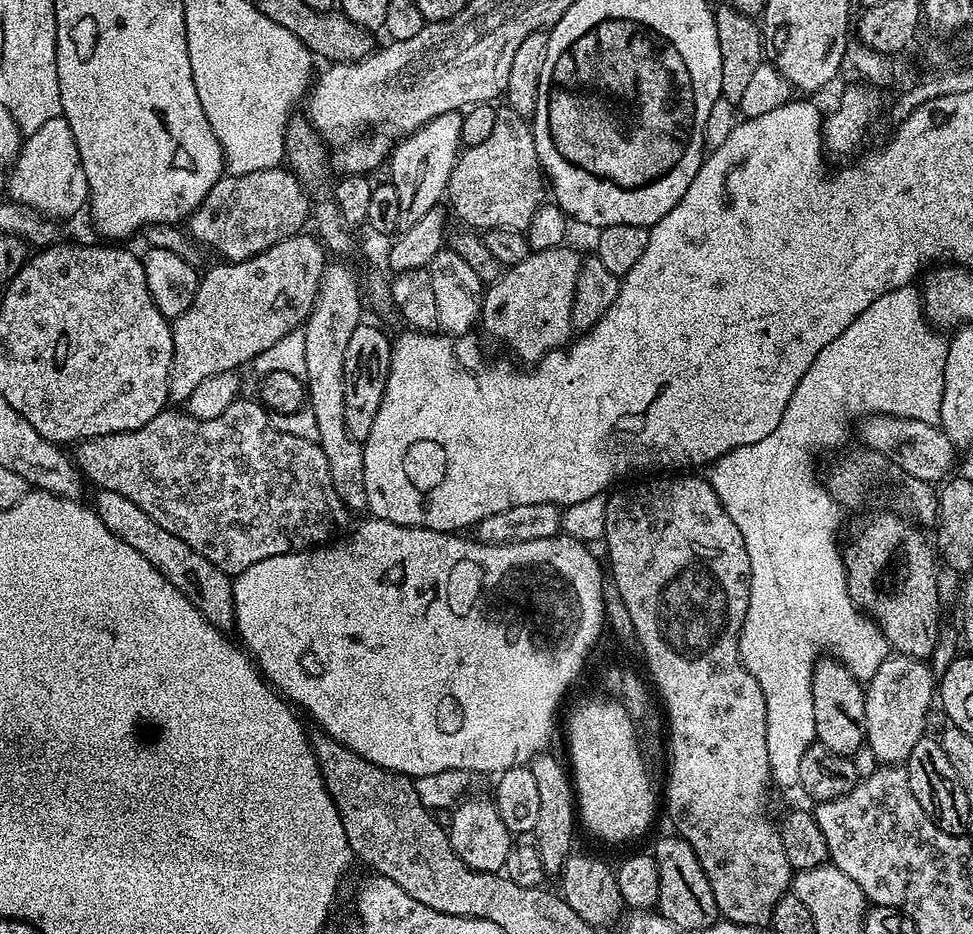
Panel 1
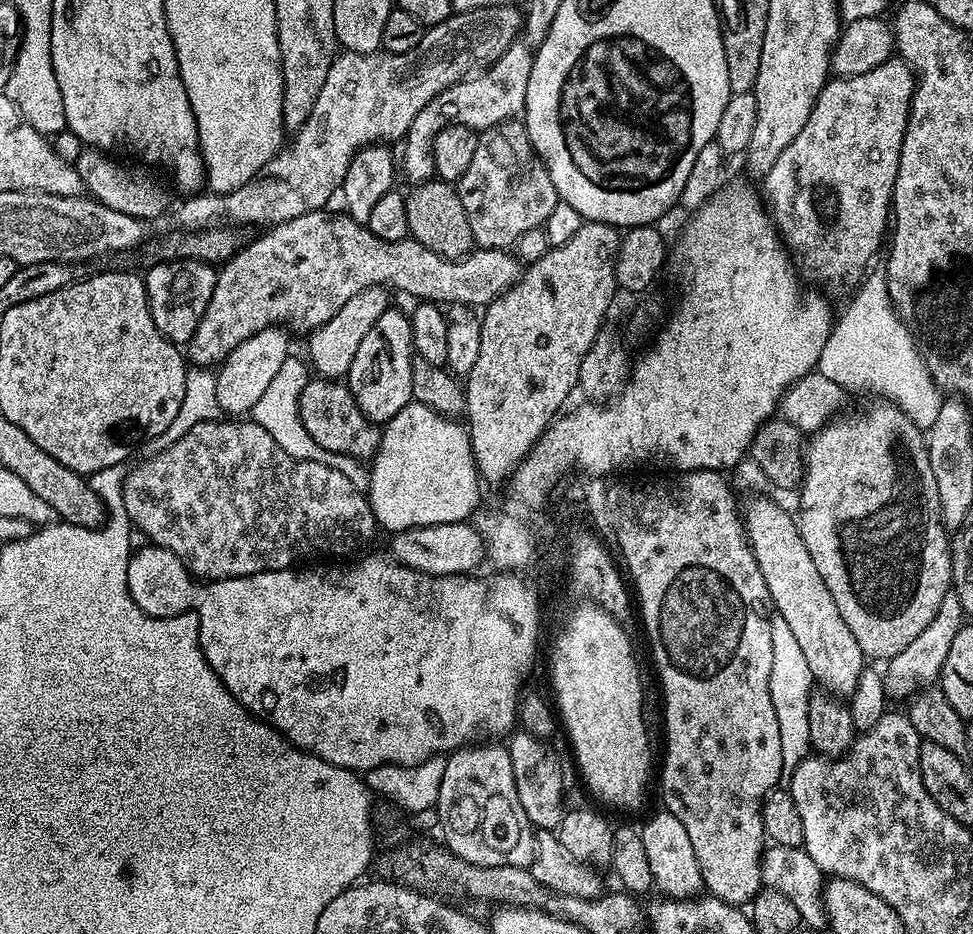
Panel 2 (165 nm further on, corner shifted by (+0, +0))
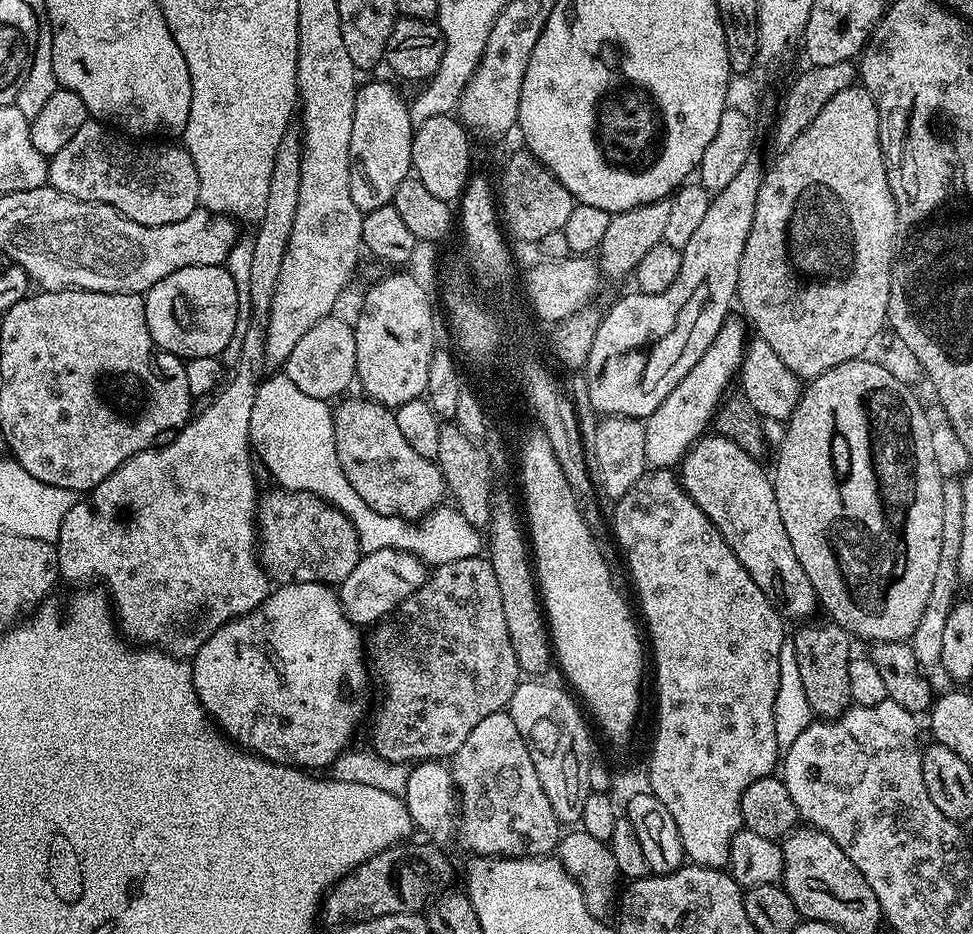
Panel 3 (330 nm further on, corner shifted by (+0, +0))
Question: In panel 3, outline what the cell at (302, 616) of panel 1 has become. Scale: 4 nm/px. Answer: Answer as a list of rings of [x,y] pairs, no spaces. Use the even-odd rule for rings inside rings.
[[[284,582],[277,588],[280,588],[277,592],[276,589],[269,591],[268,597],[253,612],[246,612],[243,616],[238,616],[223,624],[196,651],[196,655],[191,657],[194,690],[198,694],[202,706],[208,711],[208,715],[212,717],[220,731],[244,751],[275,764],[286,764],[289,768],[324,770],[331,766],[349,747],[348,739],[351,738],[352,731],[359,726],[360,719],[364,716],[364,691],[367,690],[368,684],[370,688],[370,668],[366,663],[366,644],[365,641],[364,644],[360,641],[361,629],[348,620],[335,587],[314,582],[302,582],[301,584]]]

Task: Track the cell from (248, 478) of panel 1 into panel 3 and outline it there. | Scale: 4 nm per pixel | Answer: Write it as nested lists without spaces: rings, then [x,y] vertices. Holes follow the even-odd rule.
[[[279,486],[273,489],[273,492],[268,492],[265,496],[263,493],[258,500],[258,559],[265,572],[276,582],[314,582],[339,586],[358,565],[362,555],[358,534],[350,518],[346,518],[346,514],[325,502],[321,496],[309,492],[290,492]]]

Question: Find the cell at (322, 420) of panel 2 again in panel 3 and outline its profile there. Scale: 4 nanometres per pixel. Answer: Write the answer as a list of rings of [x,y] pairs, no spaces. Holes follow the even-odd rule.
[[[367,398],[348,399],[341,399],[332,413],[334,442],[342,474],[346,474],[346,482],[354,486],[358,498],[378,514],[400,516],[409,522],[419,522],[435,512],[446,500],[444,476],[436,460],[418,454],[406,442],[393,409]]]

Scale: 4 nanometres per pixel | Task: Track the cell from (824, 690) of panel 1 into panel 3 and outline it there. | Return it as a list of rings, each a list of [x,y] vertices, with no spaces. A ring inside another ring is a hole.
[[[705,434],[689,448],[684,459],[678,465],[678,482],[694,498],[694,502],[714,522],[714,526],[722,534],[726,546],[734,550],[738,562],[754,578],[758,590],[766,594],[773,608],[779,610],[789,621],[804,622],[812,611],[817,611],[818,601],[814,586],[810,586],[810,578],[806,578],[806,570],[802,570],[802,562],[794,555],[790,546],[790,538],[786,534],[786,526],[782,526],[782,514],[778,514],[778,498],[774,498],[772,477],[760,465],[757,457],[746,454],[739,446],[734,446],[730,438],[722,438],[715,434]]]

